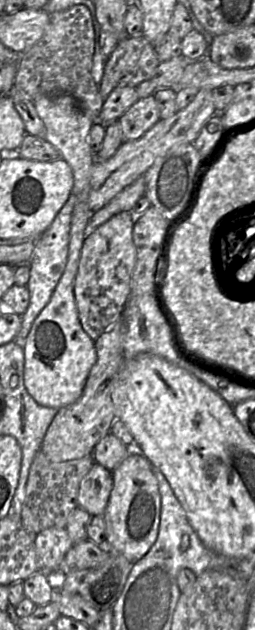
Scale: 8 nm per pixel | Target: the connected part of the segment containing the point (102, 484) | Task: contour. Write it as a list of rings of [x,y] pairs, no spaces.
[[[94,463],[80,482],[77,495],[78,507],[92,517],[103,516],[112,488],[112,471]]]

